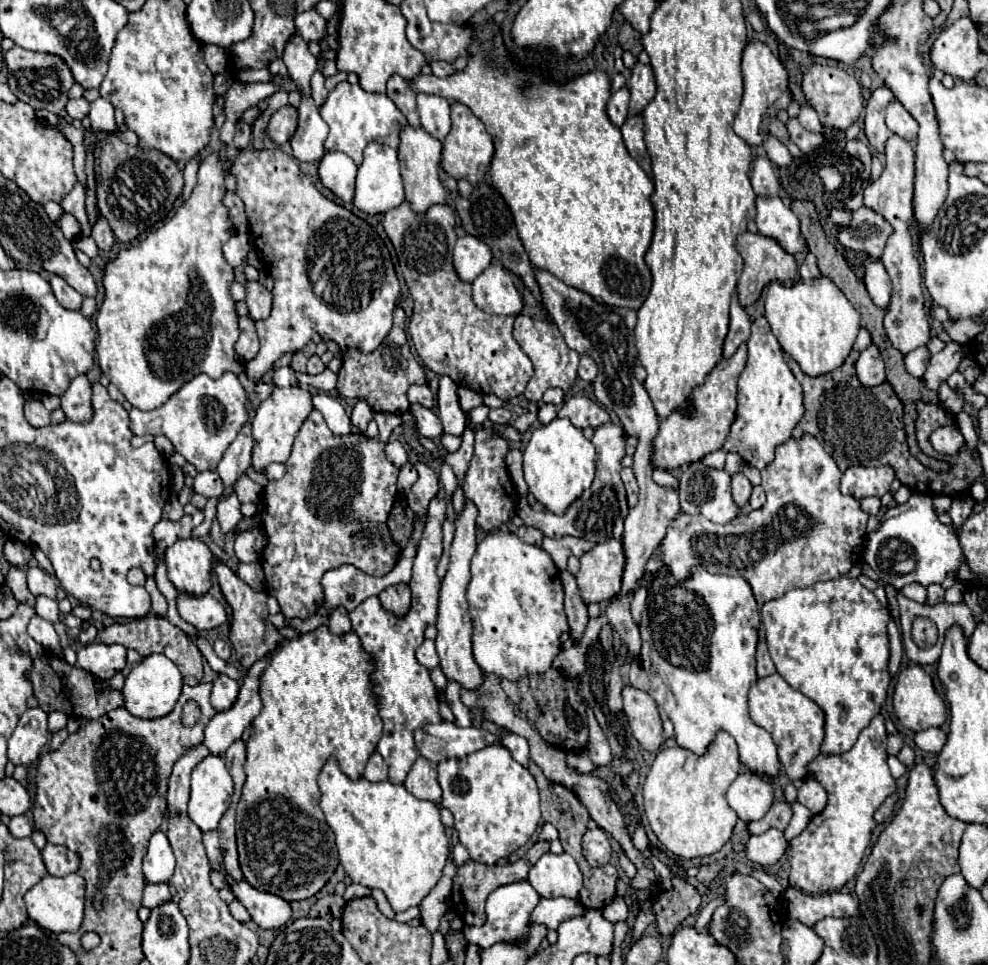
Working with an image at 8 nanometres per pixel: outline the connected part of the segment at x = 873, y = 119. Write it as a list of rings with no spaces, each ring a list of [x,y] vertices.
[[[880,87],[872,93],[868,105],[866,105],[866,137],[870,141],[870,145],[876,149],[876,153],[884,153],[884,143],[892,137],[892,131],[886,127],[884,123],[884,113],[888,103],[894,99],[892,91],[888,87]]]

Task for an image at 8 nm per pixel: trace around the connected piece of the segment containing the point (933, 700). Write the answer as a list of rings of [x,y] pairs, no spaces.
[[[912,665],[900,671],[894,689],[894,711],[902,727],[912,733],[940,727],[946,721],[946,703],[936,693],[932,677],[920,667]]]

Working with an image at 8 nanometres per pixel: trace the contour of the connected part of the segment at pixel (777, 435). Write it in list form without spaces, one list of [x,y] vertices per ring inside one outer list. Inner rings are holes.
[[[758,317],[752,323],[752,335],[748,339],[748,361],[738,379],[738,417],[724,445],[724,451],[740,453],[756,469],[772,463],[776,447],[792,437],[794,427],[804,417],[802,387],[782,355],[782,347],[772,335],[768,321]]]

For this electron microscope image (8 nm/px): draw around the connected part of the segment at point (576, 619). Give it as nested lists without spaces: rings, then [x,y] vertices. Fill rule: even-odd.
[[[570,571],[560,573],[562,585],[564,585],[564,611],[568,615],[568,625],[570,625],[570,635],[574,639],[580,639],[584,633],[584,627],[588,623],[588,607],[584,599],[580,599],[580,589],[576,587],[576,577]]]

